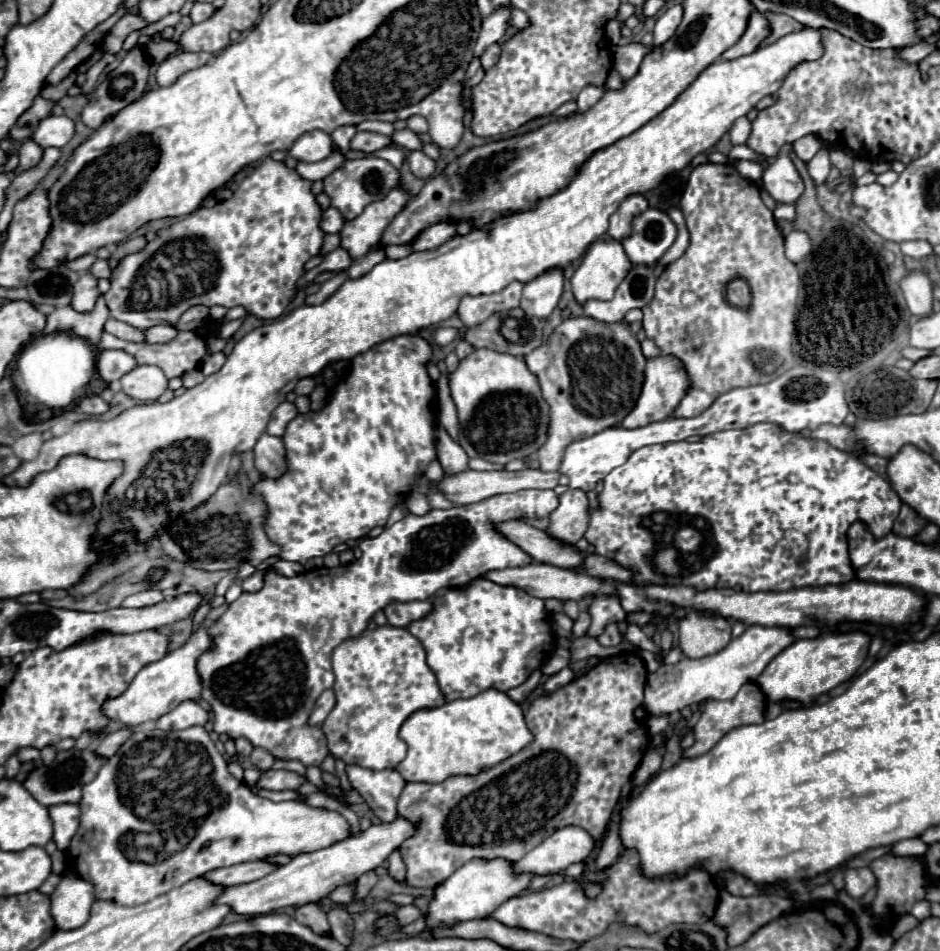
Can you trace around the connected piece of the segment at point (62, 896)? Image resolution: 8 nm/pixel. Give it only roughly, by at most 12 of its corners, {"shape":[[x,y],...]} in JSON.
{"shape":[[63,877],[51,893],[57,929],[77,929],[89,917],[95,887]]}

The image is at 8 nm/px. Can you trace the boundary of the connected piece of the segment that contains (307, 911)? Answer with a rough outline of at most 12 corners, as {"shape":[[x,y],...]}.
{"shape":[[319,903],[295,907],[295,919],[329,933],[327,915]]}

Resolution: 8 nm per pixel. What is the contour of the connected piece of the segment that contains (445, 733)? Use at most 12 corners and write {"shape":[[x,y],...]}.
{"shape":[[487,689],[415,711],[405,781],[475,775],[533,741],[521,707]]}

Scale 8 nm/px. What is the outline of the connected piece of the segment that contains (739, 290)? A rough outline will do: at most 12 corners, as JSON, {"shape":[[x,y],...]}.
{"shape":[[743,279],[727,285],[727,301],[739,301],[739,309],[751,303],[749,285]]}

